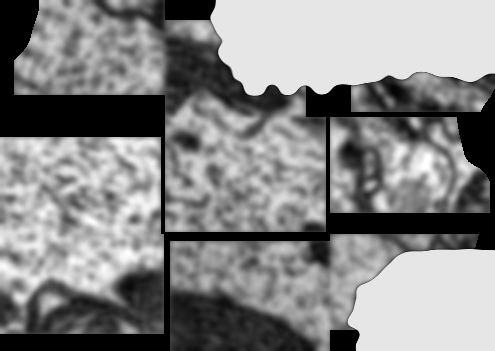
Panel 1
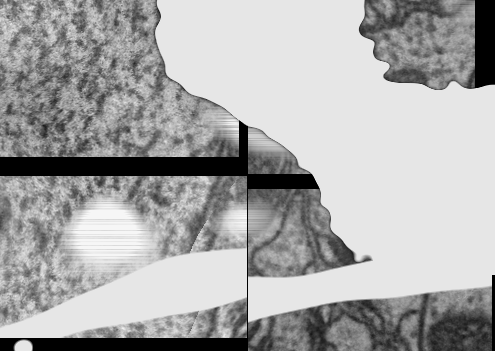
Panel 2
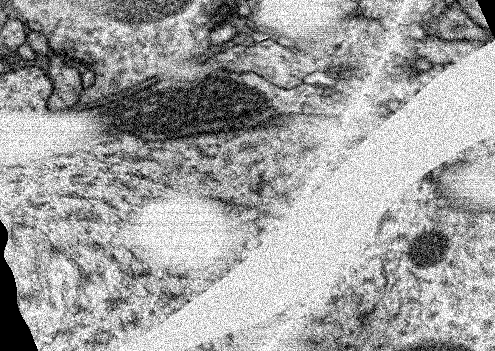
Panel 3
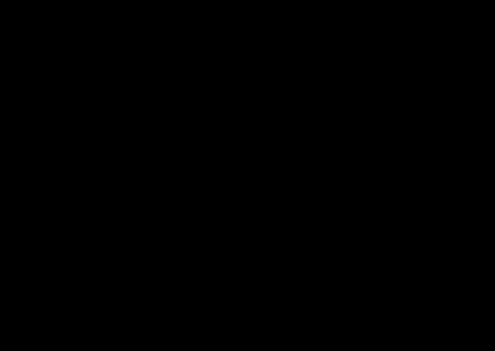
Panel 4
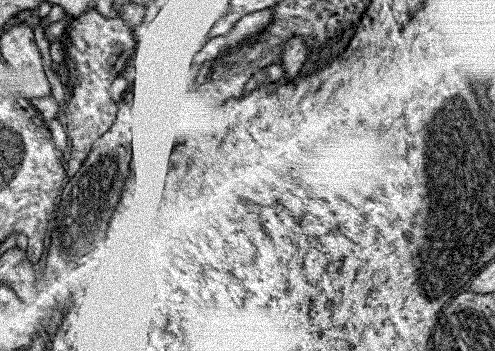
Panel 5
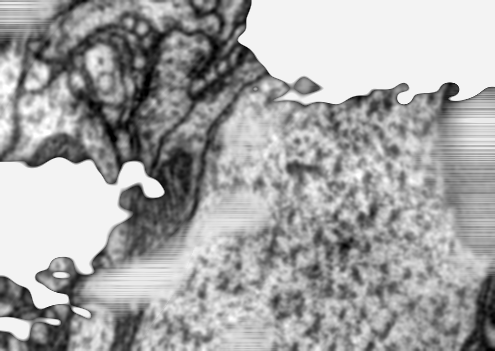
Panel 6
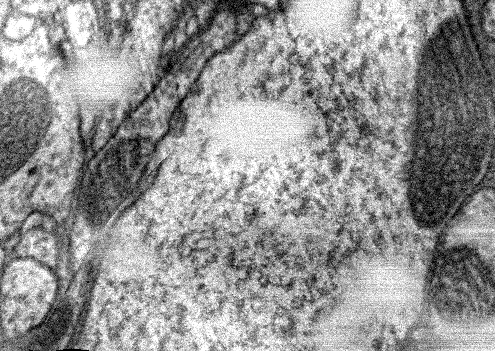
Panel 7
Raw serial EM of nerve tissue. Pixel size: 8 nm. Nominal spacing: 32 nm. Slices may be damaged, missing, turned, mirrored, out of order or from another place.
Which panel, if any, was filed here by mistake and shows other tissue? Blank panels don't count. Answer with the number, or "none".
none

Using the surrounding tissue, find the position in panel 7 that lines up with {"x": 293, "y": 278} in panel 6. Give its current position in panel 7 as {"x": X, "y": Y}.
{"x": 246, "y": 245}

